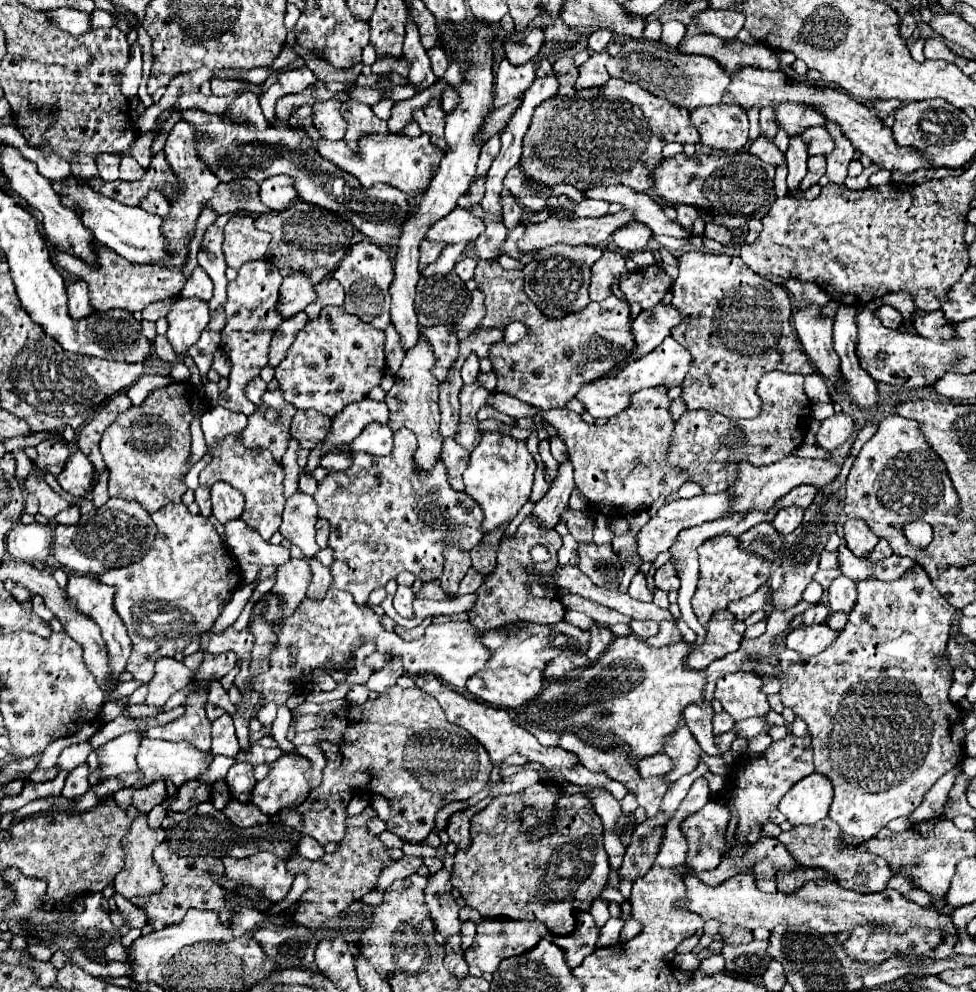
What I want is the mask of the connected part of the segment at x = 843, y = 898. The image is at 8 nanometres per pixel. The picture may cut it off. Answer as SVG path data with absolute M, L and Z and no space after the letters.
M753 872L737 874L725 880L719 886L707 886L697 876L687 874L683 878L687 888L687 906L699 914L703 920L719 920L723 924L737 924L741 928L755 930L759 926L773 930L777 924L805 924L821 934L839 934L845 930L853 930L859 924L879 924L891 926L897 932L905 932L909 926L921 928L941 928L945 932L953 932L957 936L957 928L953 926L947 914L939 914L931 908L923 908L915 902L905 900L897 890L881 890L875 894L857 894L855 890L841 888L835 880L813 880L803 884L795 892L761 892L755 884Z

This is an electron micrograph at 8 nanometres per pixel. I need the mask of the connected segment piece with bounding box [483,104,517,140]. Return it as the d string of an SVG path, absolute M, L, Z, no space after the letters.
M507 104L507 106L491 112L491 116L487 120L487 126L483 128L483 140L491 138L493 134L501 134L505 130L505 124L507 124L509 116L513 114L513 108L517 108L517 104Z

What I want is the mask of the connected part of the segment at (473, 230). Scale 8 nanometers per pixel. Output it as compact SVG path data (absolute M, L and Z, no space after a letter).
M457 206L451 214L447 214L445 218L437 220L437 224L433 224L433 230L427 232L427 238L447 244L457 244L457 242L471 244L483 232L485 232L485 222L473 216L471 210Z

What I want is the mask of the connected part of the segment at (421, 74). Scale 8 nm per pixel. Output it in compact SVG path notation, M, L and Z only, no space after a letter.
M409 10L409 20L407 20L407 34L405 34L405 42L403 42L403 60L409 64L409 76L407 80L411 84L421 84L423 88L429 88L431 84L435 84L435 74L429 66L429 56L425 52L425 48L421 46L419 40L419 28L413 22L413 14Z

